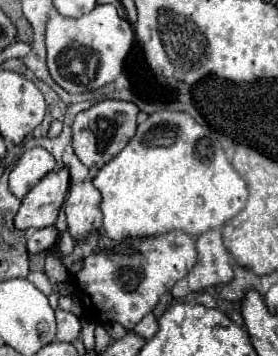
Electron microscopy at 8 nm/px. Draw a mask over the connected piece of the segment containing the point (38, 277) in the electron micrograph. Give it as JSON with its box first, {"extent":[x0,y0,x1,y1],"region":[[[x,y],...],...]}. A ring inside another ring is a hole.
{"extent":[27,273,53,295],"region":[[[29,273],[27,277],[33,285],[37,285],[37,289],[41,289],[45,295],[51,295],[53,293],[53,285],[49,281],[49,277],[45,273]]]}

